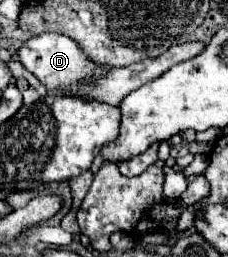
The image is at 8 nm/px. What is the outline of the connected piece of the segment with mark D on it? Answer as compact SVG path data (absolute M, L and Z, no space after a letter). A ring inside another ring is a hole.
M45 32L39 36L29 38L27 42L23 42L23 46L17 50L21 64L33 74L37 76L47 90L53 88L67 88L69 84L77 84L77 80L83 80L85 76L99 76L101 72L105 72L103 66L93 64L77 46L77 42L73 42L67 36L55 34L55 32Z

